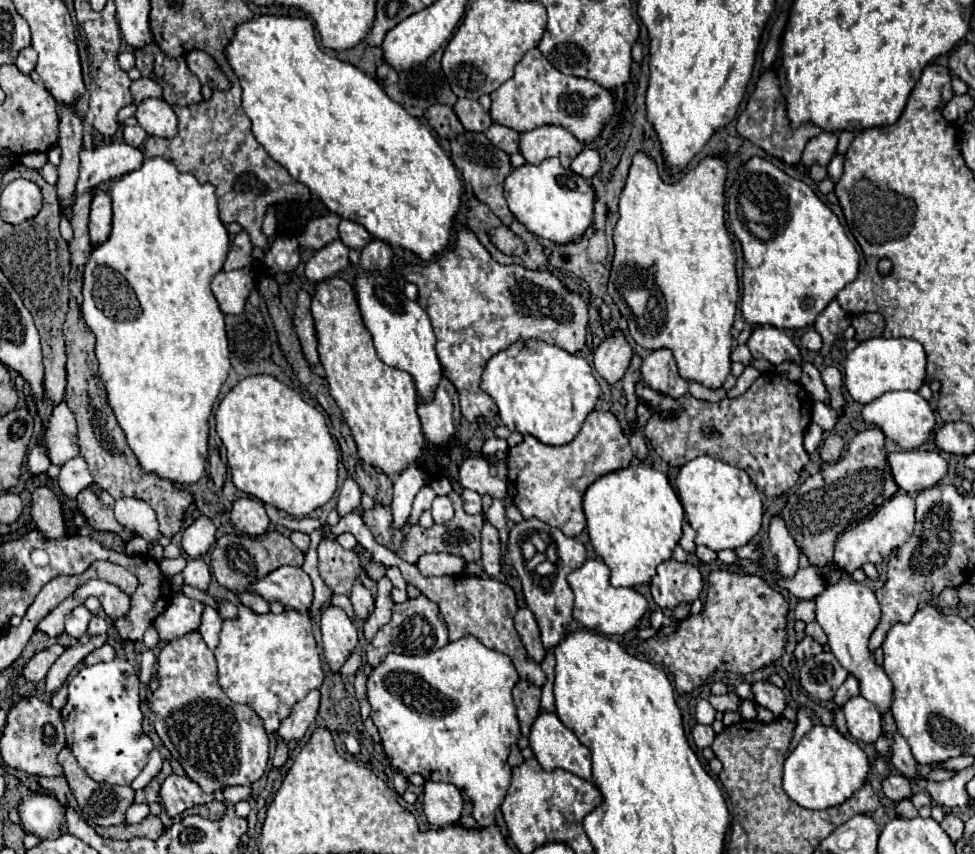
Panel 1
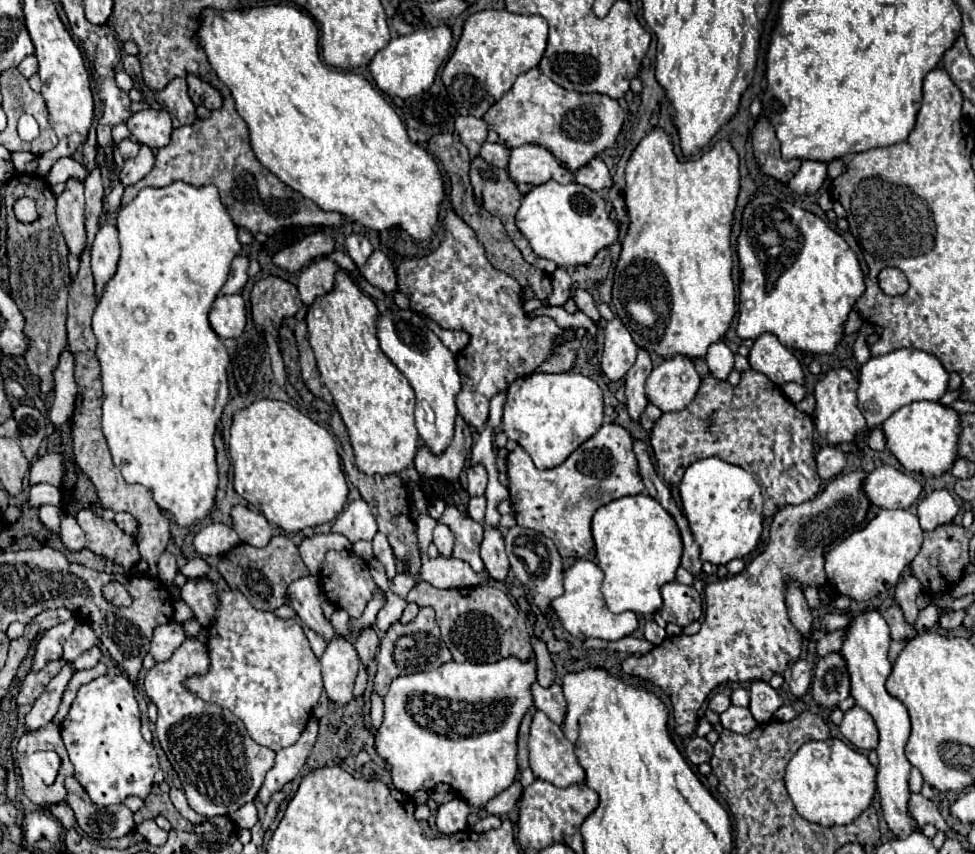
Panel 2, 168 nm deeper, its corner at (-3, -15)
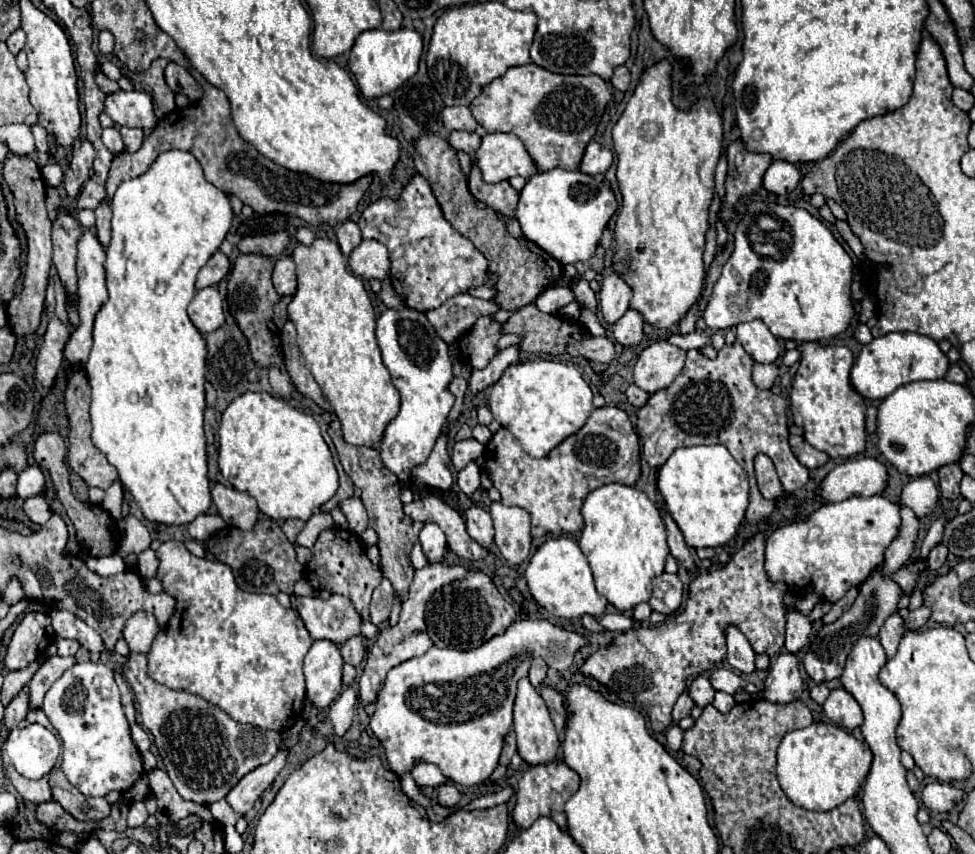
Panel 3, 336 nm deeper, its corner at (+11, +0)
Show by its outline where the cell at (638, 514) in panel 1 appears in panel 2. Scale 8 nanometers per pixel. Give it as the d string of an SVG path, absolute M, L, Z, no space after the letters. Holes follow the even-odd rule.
M648 493L628 495L602 505L591 530L598 567L604 571L602 593L612 613L654 613L662 607L660 587L674 581L682 555L680 529L672 515Z

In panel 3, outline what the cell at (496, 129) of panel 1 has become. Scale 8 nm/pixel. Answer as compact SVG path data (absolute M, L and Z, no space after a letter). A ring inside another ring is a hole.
M450 132L448 144L458 152L462 150L462 152L474 156L474 152L480 146L480 136L476 132Z

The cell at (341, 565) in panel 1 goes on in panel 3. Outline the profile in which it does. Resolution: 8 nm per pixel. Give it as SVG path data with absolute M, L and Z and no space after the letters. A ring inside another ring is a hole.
M324 530L316 544L312 546L312 560L306 564L304 570L304 578L316 588L316 590L326 590L330 594L342 594L346 598L352 600L354 608L358 610L358 614L362 614L362 620L370 620L370 598L374 588L382 582L382 572L380 568L370 562L370 558L366 556L364 544L360 542L358 534L352 532L352 536L348 534L348 530Z

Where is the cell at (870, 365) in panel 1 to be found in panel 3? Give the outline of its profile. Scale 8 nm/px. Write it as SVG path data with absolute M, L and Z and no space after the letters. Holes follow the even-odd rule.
M890 332L886 336L874 338L862 348L852 366L852 384L868 400L882 400L890 396L896 388L916 382L916 380L938 380L950 368L948 356L938 348L938 344L916 332Z

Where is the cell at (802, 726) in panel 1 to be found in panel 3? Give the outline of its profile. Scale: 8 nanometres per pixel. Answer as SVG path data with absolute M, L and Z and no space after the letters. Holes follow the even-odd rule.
M716 668L712 674L710 674L710 684L714 690L722 690L722 692L728 692L728 694L736 694L740 692L742 688L746 688L750 692L752 698L760 699L762 691L756 688L754 684L746 682L742 676L738 676L736 672L732 670L726 670L726 668Z

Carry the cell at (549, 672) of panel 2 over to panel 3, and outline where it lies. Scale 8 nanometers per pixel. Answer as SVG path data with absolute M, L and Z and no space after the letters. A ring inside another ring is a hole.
M536 658L536 660L532 662L532 666L530 666L530 674L528 674L528 678L530 678L532 686L540 688L540 686L542 686L542 682L544 682L544 678L546 678L546 672L548 672L546 662L544 662L542 658Z

